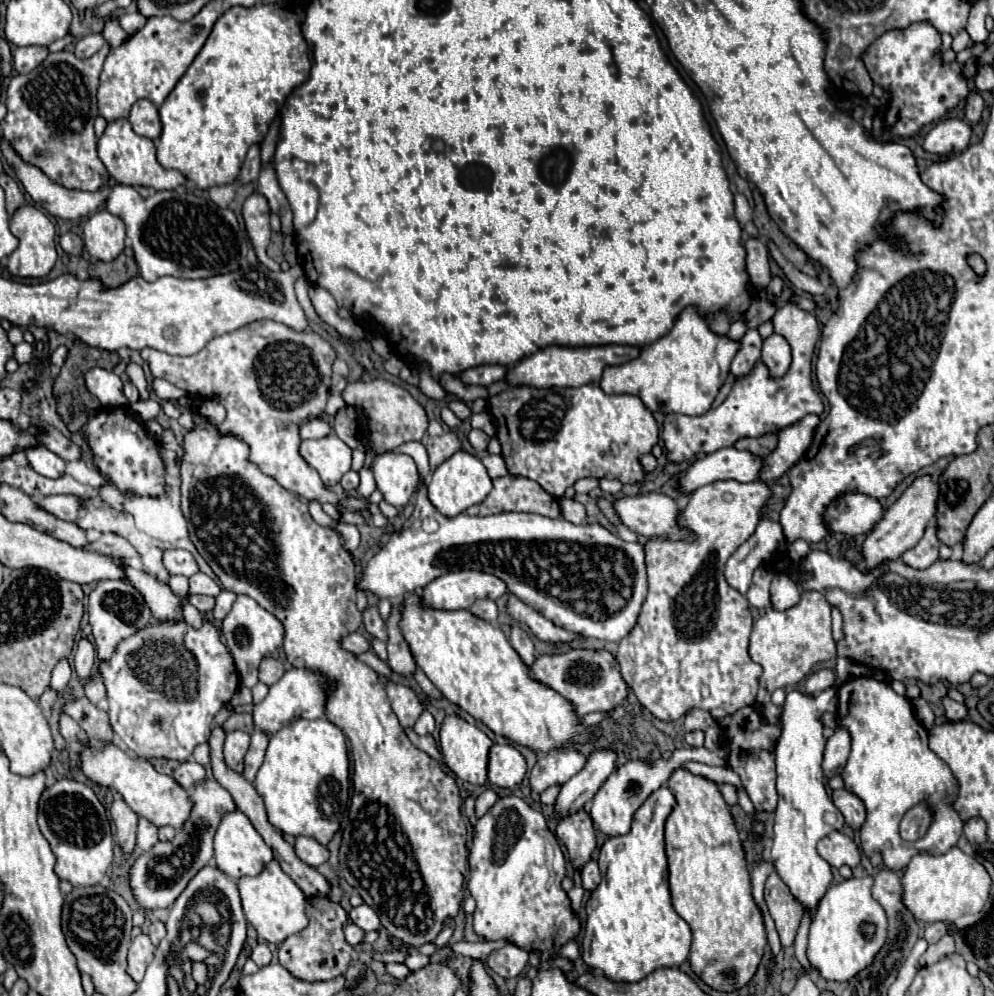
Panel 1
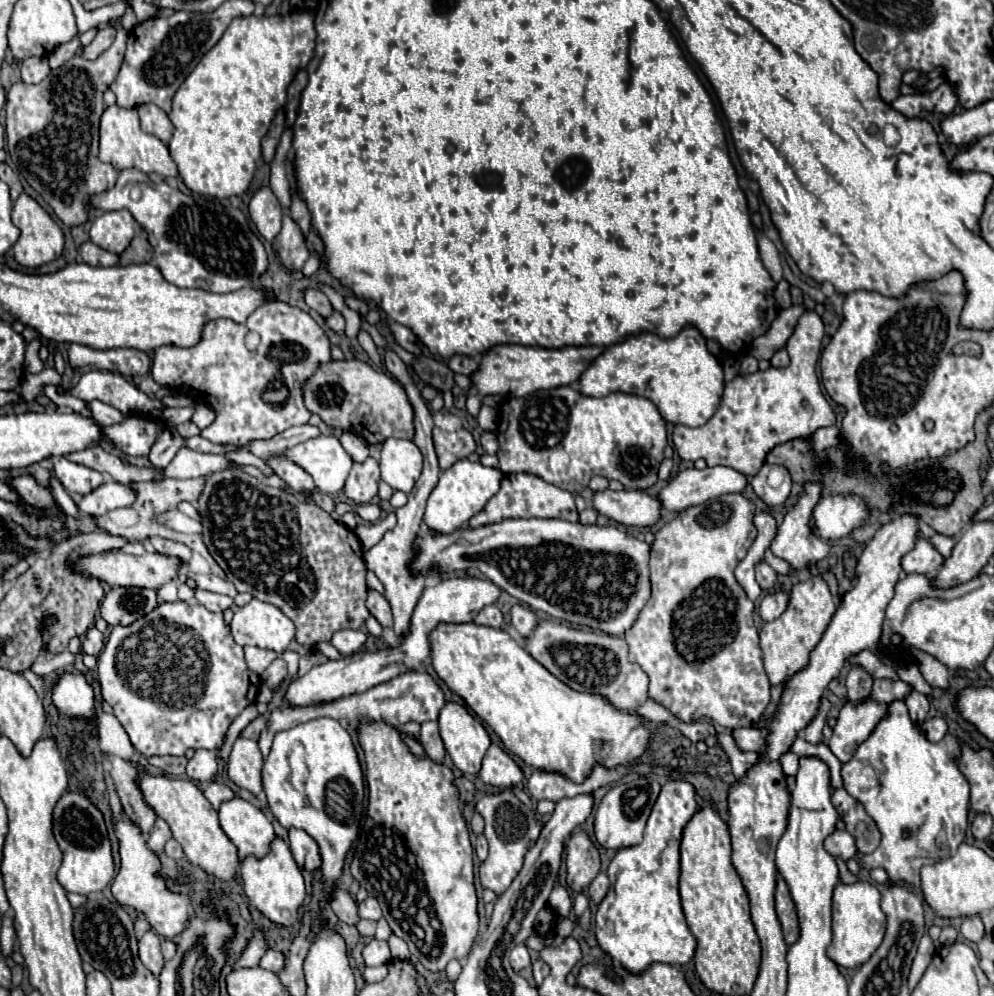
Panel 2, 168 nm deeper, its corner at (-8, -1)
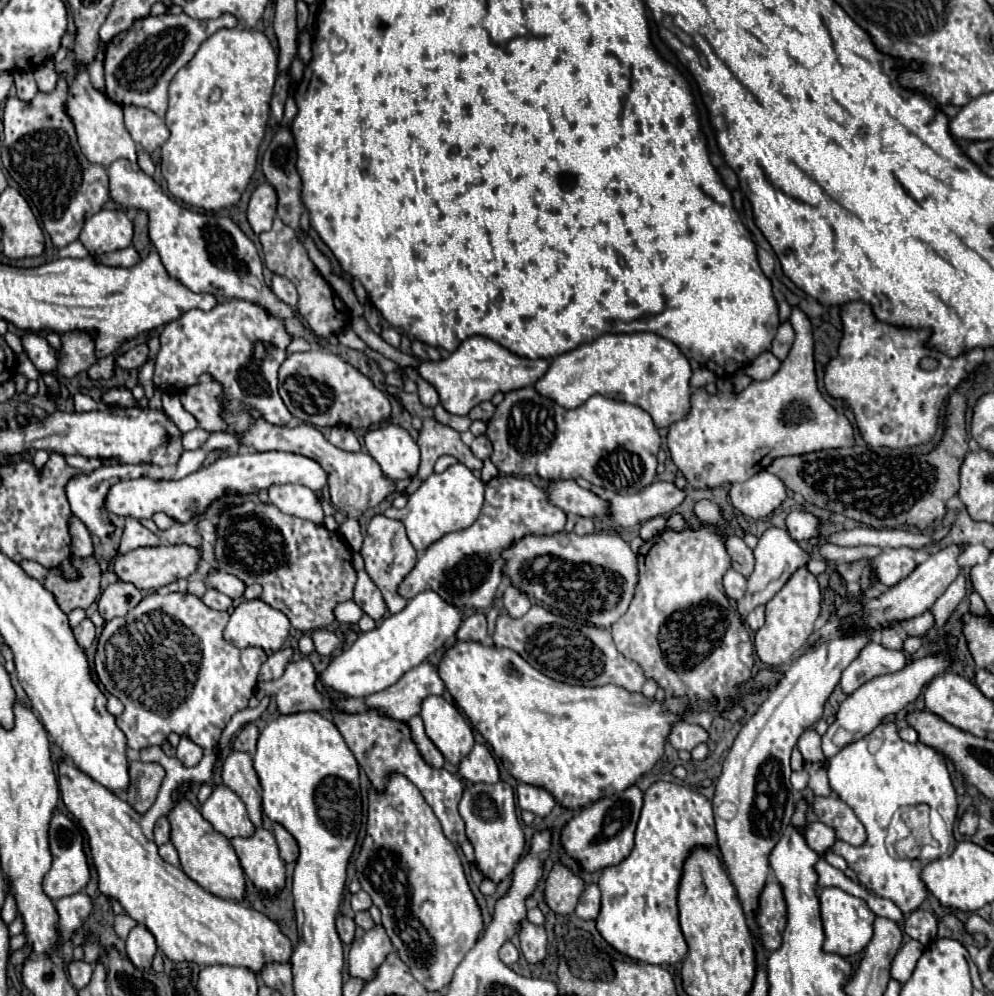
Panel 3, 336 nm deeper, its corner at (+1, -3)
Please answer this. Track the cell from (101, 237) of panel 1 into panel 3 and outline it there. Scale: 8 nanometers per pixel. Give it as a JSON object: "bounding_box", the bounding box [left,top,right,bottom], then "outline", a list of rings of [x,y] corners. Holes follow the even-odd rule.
{"bounding_box":[79,210,133,256],"outline":[[[99,210],[85,222],[79,240],[91,256],[123,250],[131,246],[133,222],[123,210]]]}

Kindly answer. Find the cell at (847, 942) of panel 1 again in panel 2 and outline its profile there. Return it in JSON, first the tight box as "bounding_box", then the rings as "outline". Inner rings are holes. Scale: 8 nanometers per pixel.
{"bounding_box":[828,882,886,968],"outline":[[[870,882],[838,884],[832,898],[832,942],[828,958],[842,968],[862,966],[882,944],[886,932],[886,914],[880,910],[880,890]]]}

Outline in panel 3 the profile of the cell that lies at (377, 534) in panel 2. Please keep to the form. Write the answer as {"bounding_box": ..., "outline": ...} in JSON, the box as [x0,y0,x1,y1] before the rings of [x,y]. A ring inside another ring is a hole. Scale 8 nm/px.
{"bounding_box":[385,464,485,550],"outline":[[[463,464],[449,466],[443,474],[431,474],[411,496],[405,508],[385,510],[387,518],[401,520],[415,550],[427,550],[433,542],[449,532],[469,528],[481,514],[485,484]]]}

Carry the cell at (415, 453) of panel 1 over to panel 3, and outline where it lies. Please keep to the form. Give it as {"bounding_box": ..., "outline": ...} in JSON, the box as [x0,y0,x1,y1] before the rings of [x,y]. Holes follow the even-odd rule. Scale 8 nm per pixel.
{"bounding_box":[361,514,415,614],"outline":[[[377,514],[371,518],[367,534],[365,534],[365,542],[361,546],[361,554],[365,558],[365,570],[369,572],[371,580],[379,586],[379,590],[383,592],[383,598],[387,602],[387,608],[391,614],[397,614],[405,608],[407,600],[399,598],[397,594],[397,586],[399,582],[403,582],[403,578],[413,570],[415,566],[415,548],[411,546],[405,530],[403,530],[403,522],[399,520],[391,520],[383,514]]]}

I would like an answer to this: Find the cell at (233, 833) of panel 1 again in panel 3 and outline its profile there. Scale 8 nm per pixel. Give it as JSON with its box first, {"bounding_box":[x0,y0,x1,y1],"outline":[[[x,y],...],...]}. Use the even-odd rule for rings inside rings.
{"bounding_box":[201,784,255,838],"outline":[[[225,784],[213,790],[213,794],[201,806],[201,814],[205,820],[213,824],[217,832],[221,832],[227,838],[235,838],[235,836],[247,838],[255,832],[255,826],[247,816],[245,804]]]}

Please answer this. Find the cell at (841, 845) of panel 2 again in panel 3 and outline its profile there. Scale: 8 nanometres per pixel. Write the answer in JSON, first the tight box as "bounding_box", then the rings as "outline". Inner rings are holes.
{"bounding_box":[799,822,835,856],"outline":[[[807,822],[799,832],[803,834],[807,846],[815,850],[819,856],[823,856],[825,850],[831,848],[835,842],[835,832],[823,822]]]}

